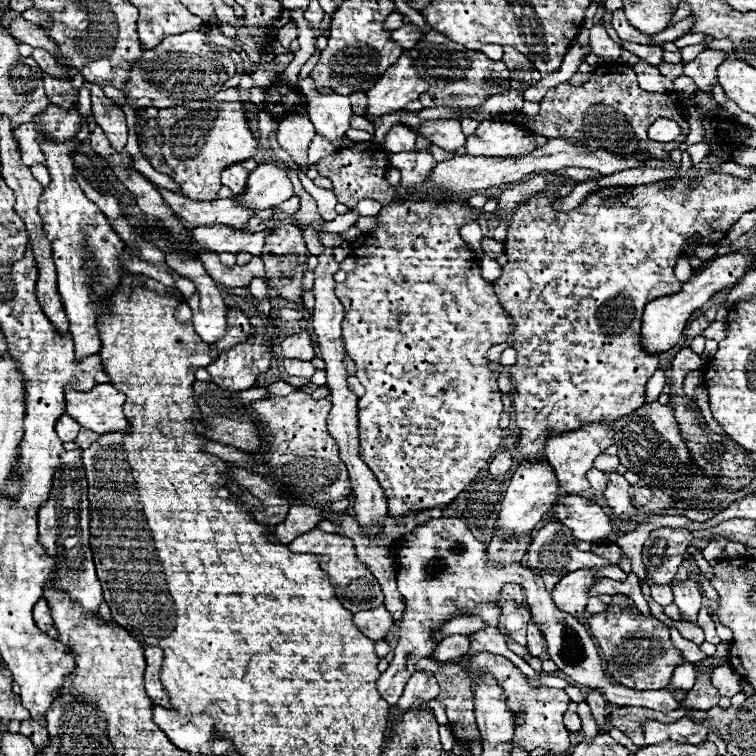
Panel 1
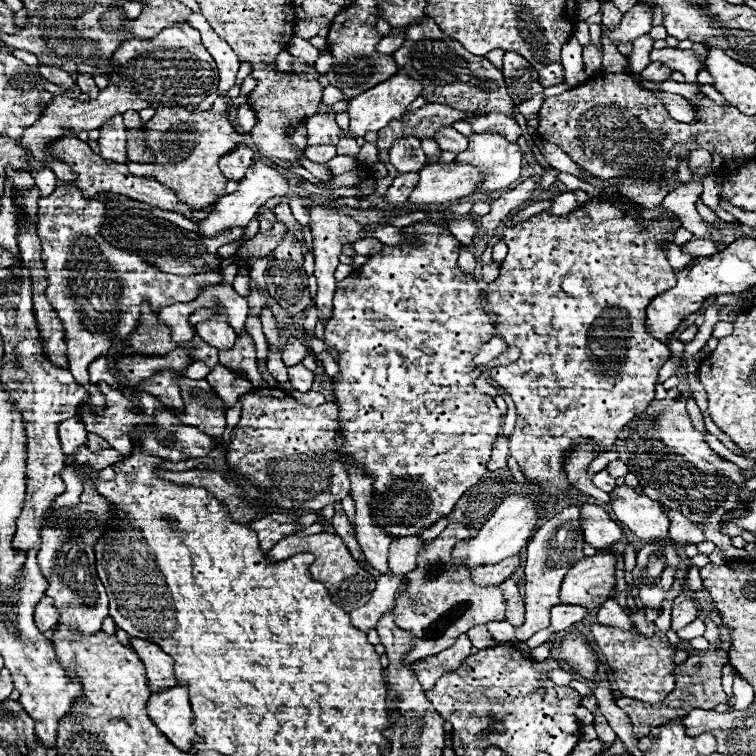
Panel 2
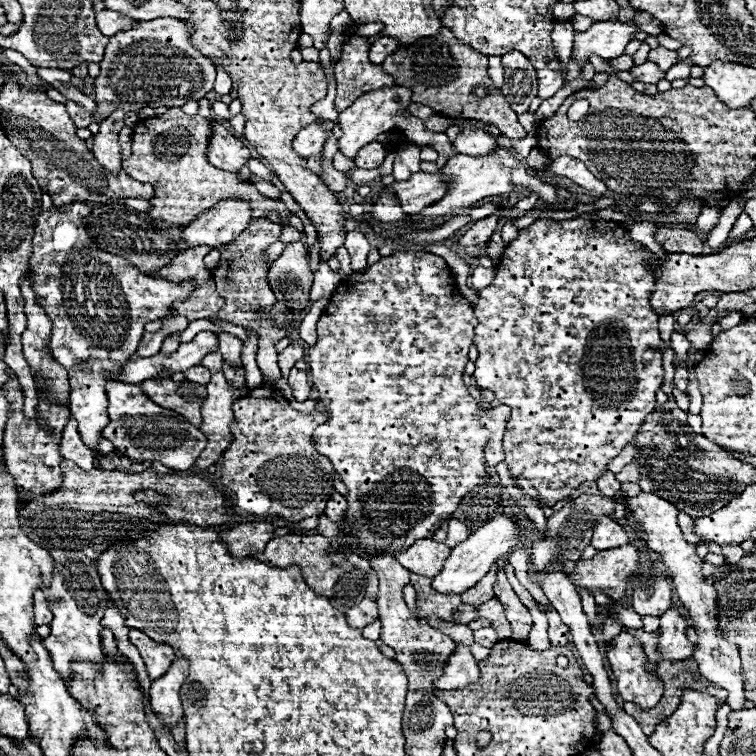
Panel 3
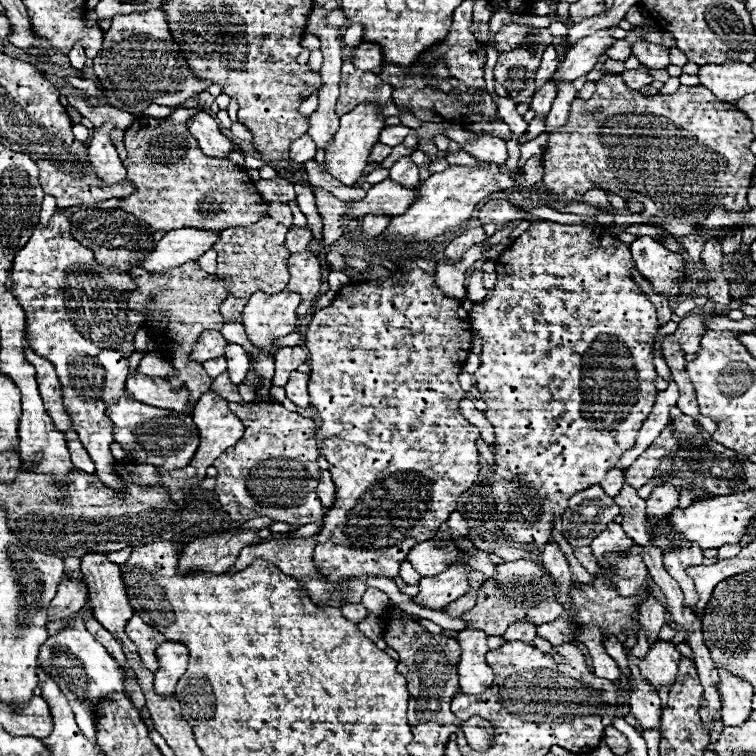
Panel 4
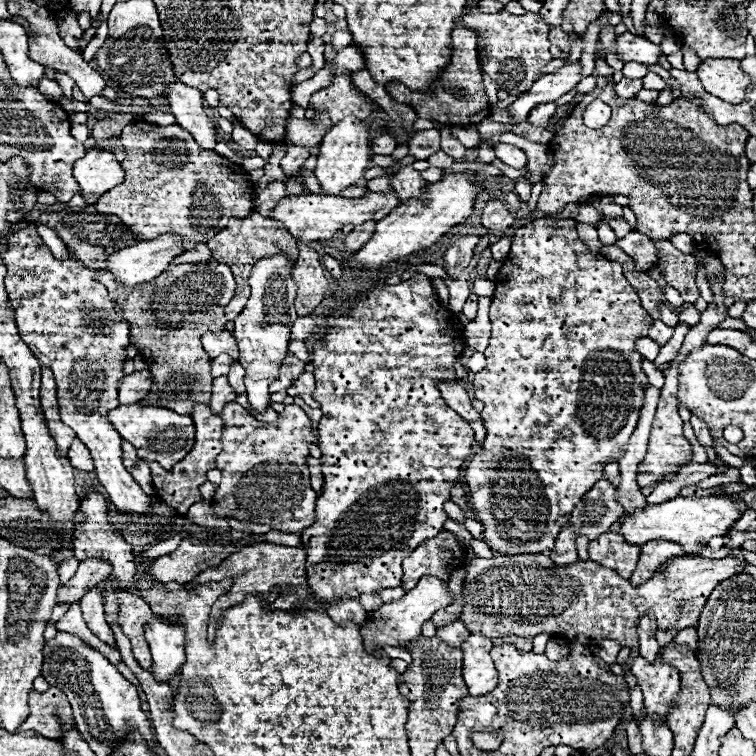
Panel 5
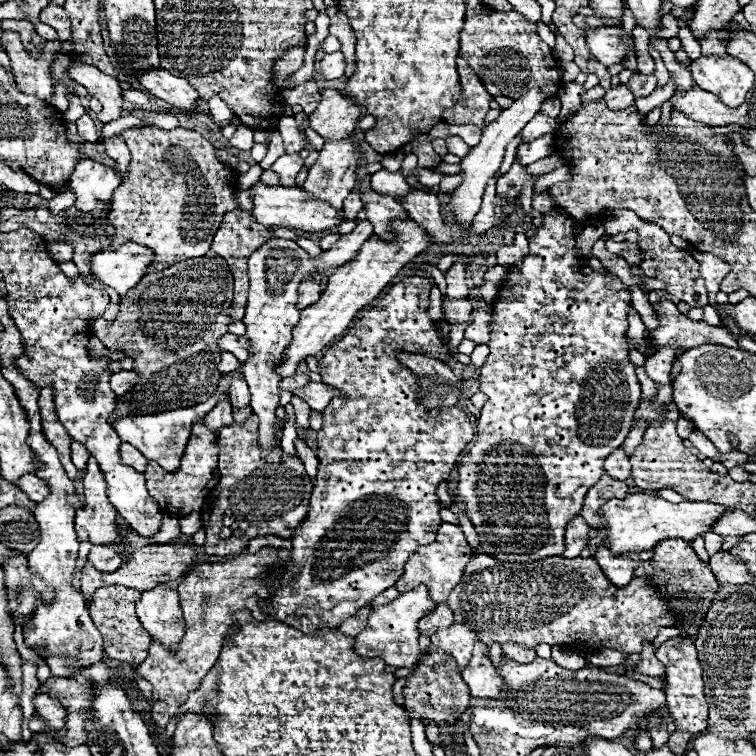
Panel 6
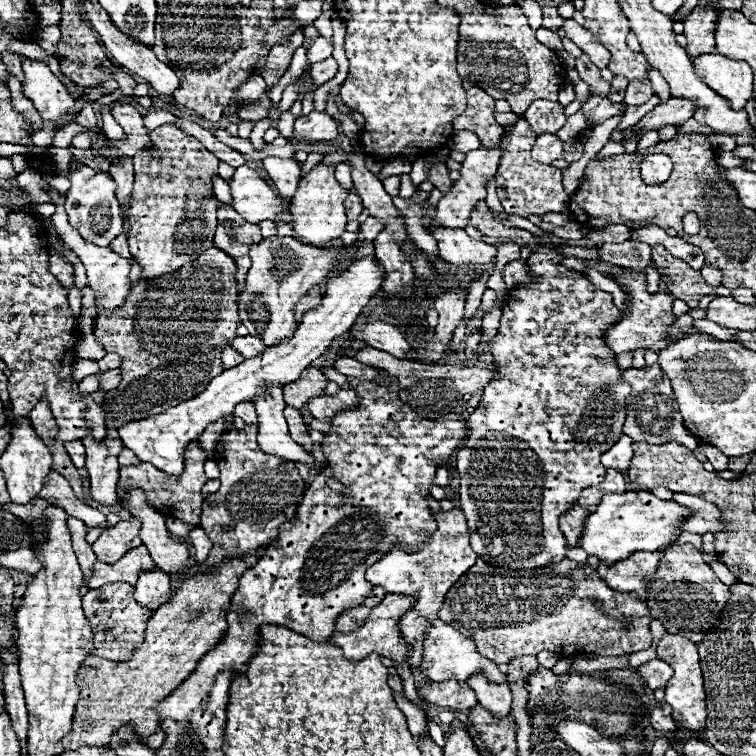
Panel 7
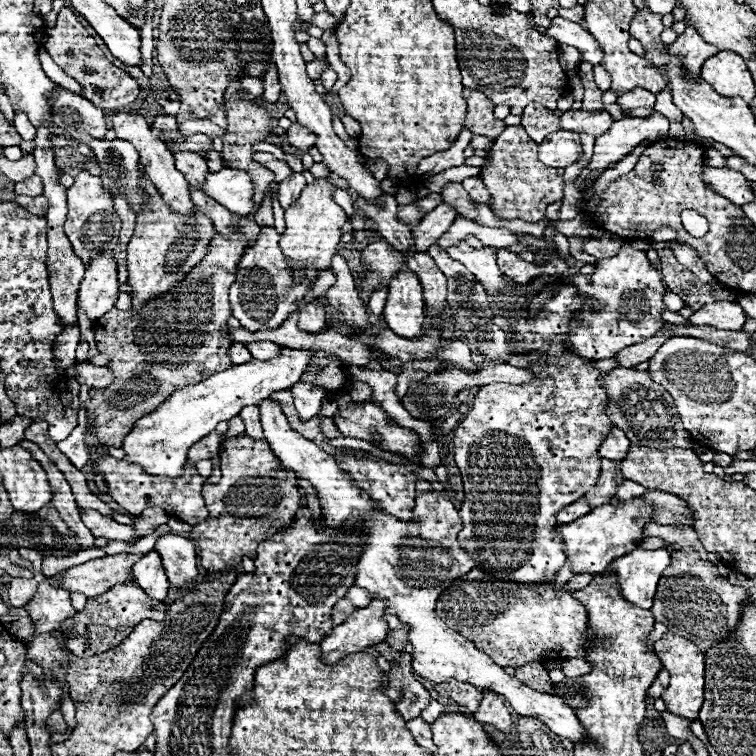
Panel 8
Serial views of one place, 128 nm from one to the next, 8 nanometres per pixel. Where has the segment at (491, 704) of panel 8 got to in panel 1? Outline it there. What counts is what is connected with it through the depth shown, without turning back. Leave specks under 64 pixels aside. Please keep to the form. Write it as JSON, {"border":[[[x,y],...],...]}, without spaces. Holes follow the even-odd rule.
{"border":[[[454,634],[440,642],[440,646],[434,650],[432,660],[434,662],[452,662],[452,660],[458,660],[460,656],[464,656],[468,652],[468,648],[470,648],[468,636]],[[416,670],[408,682],[406,682],[406,688],[404,688],[404,694],[400,696],[398,700],[398,708],[400,710],[408,710],[412,708],[416,702],[420,700],[432,700],[436,698],[438,694],[438,684],[434,680],[434,674],[432,672],[424,672],[424,670]]]}

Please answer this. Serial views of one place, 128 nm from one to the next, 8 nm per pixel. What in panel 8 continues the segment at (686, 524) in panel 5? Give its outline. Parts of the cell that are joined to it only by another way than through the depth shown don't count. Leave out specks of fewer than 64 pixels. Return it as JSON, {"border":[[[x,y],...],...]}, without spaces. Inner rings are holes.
{"border":[[[640,498],[620,502],[618,506],[602,504],[588,512],[588,516],[582,516],[580,520],[574,520],[572,524],[560,524],[556,526],[556,534],[560,534],[566,558],[570,560],[574,576],[578,574],[600,574],[606,570],[610,562],[616,558],[632,552],[640,540],[644,540],[644,524],[650,522],[650,508],[652,504],[642,502]]]}

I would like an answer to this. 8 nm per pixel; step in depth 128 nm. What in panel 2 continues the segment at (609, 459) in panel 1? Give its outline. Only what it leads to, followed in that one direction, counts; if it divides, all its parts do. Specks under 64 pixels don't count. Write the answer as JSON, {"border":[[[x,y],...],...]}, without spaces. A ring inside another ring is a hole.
{"border":[[[622,460],[610,462],[610,464],[606,466],[606,470],[608,470],[608,474],[610,474],[612,478],[624,478],[624,476],[628,474],[628,466],[626,466]]]}

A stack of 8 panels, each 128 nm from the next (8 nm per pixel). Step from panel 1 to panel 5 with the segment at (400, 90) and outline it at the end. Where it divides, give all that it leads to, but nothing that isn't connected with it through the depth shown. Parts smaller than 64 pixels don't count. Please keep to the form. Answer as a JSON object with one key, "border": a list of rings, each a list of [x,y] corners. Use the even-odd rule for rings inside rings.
{"border":[[[352,116],[340,120],[334,124],[322,138],[320,144],[320,154],[318,154],[318,164],[316,164],[316,178],[320,182],[320,190],[328,196],[338,196],[344,188],[354,186],[362,176],[364,170],[368,168],[370,158],[370,130],[364,120],[356,120]],[[496,160],[496,162],[494,162],[494,166],[496,166],[496,168],[499,168],[502,171],[503,175],[509,177],[512,180],[518,179],[527,173],[527,170],[525,168],[514,169],[505,165],[500,160]]]}

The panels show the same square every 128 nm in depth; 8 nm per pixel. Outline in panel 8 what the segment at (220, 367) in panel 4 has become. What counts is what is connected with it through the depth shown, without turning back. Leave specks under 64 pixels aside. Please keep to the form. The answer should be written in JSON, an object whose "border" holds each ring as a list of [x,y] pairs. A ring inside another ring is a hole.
{"border":[[[234,342],[228,352],[230,352],[230,358],[232,358],[234,364],[244,364],[244,360],[252,360],[252,354],[250,354],[248,348],[244,348],[244,344],[240,344],[240,342]]]}

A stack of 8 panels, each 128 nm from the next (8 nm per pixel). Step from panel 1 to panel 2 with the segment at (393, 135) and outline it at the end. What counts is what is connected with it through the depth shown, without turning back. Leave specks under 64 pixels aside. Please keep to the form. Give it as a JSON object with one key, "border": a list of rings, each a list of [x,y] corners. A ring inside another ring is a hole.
{"border":[[[414,136],[400,138],[390,148],[390,164],[400,172],[416,172],[426,166],[426,156],[420,148],[420,140]]]}

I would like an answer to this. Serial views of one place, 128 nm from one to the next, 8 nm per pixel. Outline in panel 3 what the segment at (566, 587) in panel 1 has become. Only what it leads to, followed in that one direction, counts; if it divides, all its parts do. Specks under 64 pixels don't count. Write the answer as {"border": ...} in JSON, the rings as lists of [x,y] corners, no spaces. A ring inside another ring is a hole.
{"border":[[[632,544],[598,552],[592,560],[580,560],[572,572],[572,582],[580,588],[594,592],[600,588],[610,598],[620,600],[626,596],[630,578],[640,572],[638,550]]]}

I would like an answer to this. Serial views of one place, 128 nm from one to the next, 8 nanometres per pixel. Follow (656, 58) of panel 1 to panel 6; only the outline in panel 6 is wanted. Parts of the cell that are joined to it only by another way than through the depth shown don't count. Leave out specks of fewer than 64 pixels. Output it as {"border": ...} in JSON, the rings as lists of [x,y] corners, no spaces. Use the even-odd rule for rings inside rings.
{"border":[[[584,28],[586,44],[594,58],[604,66],[618,64],[626,56],[626,48],[634,50],[634,40],[622,28]]]}

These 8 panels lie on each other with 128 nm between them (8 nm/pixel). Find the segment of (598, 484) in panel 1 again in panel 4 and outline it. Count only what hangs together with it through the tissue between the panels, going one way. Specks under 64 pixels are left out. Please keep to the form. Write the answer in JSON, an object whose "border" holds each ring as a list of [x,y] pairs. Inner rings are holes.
{"border":[[[618,468],[608,470],[608,472],[606,472],[606,478],[600,482],[600,486],[606,490],[608,496],[616,496],[618,490],[622,488],[622,484],[624,484],[624,474],[622,474],[622,470],[618,470]]]}

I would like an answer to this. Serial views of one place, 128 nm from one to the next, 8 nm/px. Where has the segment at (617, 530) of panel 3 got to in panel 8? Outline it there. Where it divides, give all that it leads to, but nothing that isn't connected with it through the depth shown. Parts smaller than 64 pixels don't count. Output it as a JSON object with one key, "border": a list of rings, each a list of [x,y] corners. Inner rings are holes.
{"border":[[[636,548],[620,556],[608,570],[614,570],[620,584],[620,594],[626,602],[640,608],[652,608],[652,600],[658,588],[662,572],[670,564],[670,552],[666,548],[642,550]]]}

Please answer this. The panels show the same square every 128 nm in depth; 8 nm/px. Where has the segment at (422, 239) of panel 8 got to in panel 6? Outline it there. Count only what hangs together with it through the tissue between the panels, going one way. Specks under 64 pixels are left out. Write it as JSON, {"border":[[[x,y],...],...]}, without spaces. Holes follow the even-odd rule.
{"border":[[[532,88],[528,94],[520,96],[510,108],[502,110],[500,116],[488,124],[488,128],[484,128],[482,132],[482,140],[478,146],[470,148],[468,156],[462,158],[460,162],[460,168],[462,168],[462,182],[460,186],[450,194],[450,202],[446,206],[448,210],[448,216],[452,220],[456,220],[458,224],[472,224],[474,216],[478,214],[480,210],[480,204],[482,204],[482,196],[484,196],[484,188],[488,184],[490,178],[494,178],[494,174],[498,172],[500,164],[502,164],[502,158],[504,158],[504,152],[506,152],[506,144],[516,138],[520,134],[520,130],[524,128],[524,124],[528,124],[528,120],[532,120],[532,116],[536,116],[536,112],[540,110],[540,104],[546,100],[546,96]]]}

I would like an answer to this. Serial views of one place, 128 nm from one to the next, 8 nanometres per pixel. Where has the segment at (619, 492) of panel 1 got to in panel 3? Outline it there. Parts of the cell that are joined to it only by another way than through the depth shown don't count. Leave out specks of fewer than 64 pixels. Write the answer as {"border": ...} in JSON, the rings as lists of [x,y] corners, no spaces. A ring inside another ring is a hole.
{"border":[[[640,492],[638,496],[628,498],[628,510],[632,512],[632,516],[640,524],[640,528],[646,532],[644,538],[646,538],[648,548],[662,556],[662,562],[672,576],[672,584],[676,588],[678,600],[682,602],[682,608],[686,610],[686,618],[690,620],[690,624],[694,626],[694,630],[698,634],[698,644],[694,646],[692,658],[698,662],[700,674],[704,678],[708,678],[708,682],[728,690],[726,704],[730,704],[732,710],[736,710],[736,712],[744,710],[746,682],[744,682],[744,674],[742,674],[738,648],[734,644],[722,640],[722,636],[720,636],[722,630],[716,620],[716,590],[714,590],[714,586],[704,582],[704,576],[702,576],[704,560],[696,554],[696,544],[686,542],[682,536],[682,530],[676,520],[678,518],[676,506],[656,494]]]}

